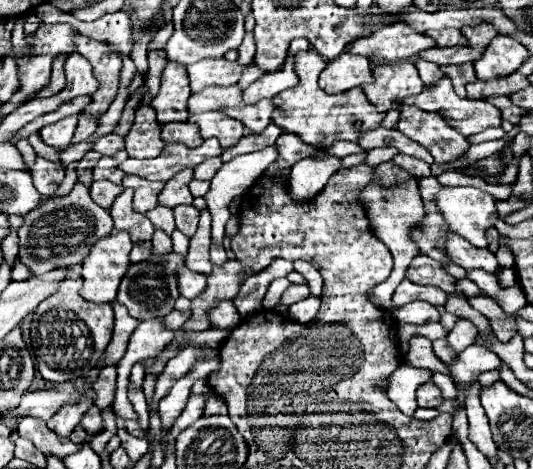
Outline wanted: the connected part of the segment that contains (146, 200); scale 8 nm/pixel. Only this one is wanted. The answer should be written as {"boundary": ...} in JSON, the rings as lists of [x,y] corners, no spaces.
{"boundary":[[[126,175],[122,185],[134,189],[134,209],[140,213],[154,209],[158,205],[158,195],[164,189],[162,181],[148,181],[136,175]]]}

